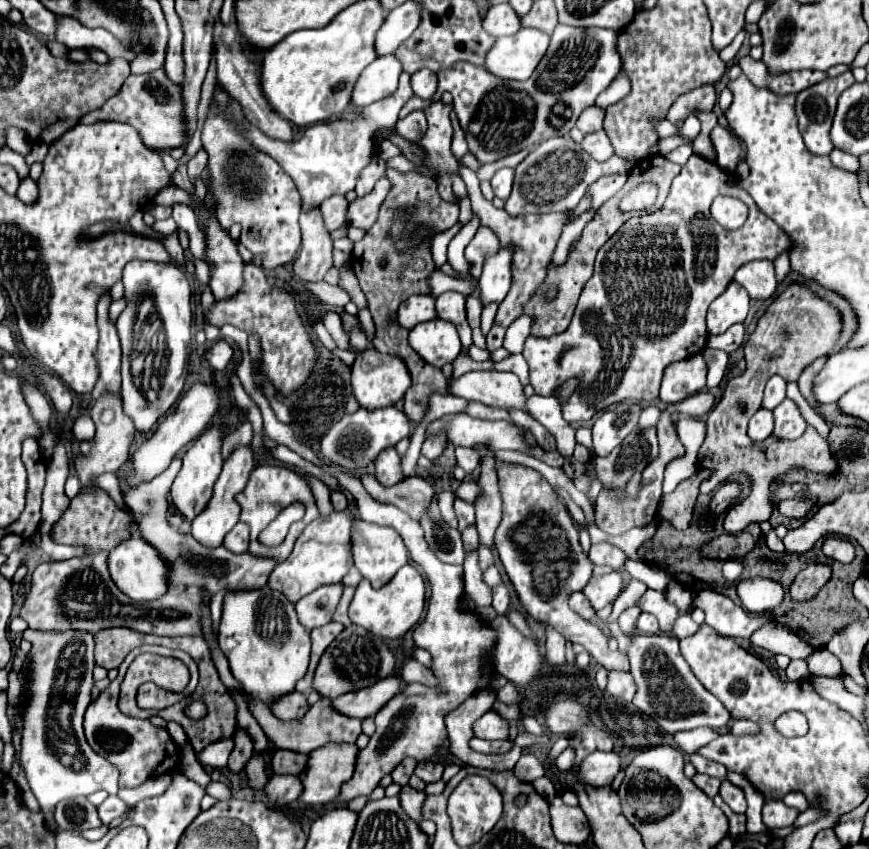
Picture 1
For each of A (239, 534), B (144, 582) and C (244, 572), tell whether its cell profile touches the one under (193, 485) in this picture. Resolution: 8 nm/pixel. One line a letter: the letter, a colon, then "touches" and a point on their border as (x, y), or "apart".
A: apart
B: apart
C: touches (173, 481)

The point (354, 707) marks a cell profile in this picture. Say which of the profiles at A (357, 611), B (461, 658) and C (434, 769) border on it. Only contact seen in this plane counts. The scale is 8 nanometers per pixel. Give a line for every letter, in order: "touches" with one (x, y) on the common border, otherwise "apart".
A: apart
B: touches (387, 702)
C: apart

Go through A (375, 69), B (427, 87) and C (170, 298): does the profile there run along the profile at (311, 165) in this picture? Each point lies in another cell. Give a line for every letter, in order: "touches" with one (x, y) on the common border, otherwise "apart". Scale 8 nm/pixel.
A: touches (386, 96)
B: touches (410, 84)
C: apart

